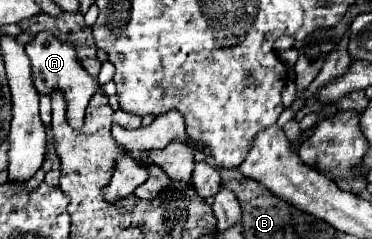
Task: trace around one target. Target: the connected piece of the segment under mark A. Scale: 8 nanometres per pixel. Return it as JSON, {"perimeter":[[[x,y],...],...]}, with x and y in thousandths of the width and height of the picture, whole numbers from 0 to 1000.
{"perimeter":[[[105,134],[94,151],[94,167],[83,184],[73,184],[73,234],[83,243],[89,343],[94,343],[94,368],[105,377],[105,393],[137,393],[148,377],[169,385],[175,427],[180,427],[180,510],[196,544],[218,544],[223,502],[228,502],[228,452],[234,452],[239,418],[250,410],[250,393],[261,393],[272,377],[272,351],[261,343],[261,326],[239,318],[239,301],[218,276],[202,192],[191,192],[191,176],[153,167],[142,142]]]}

